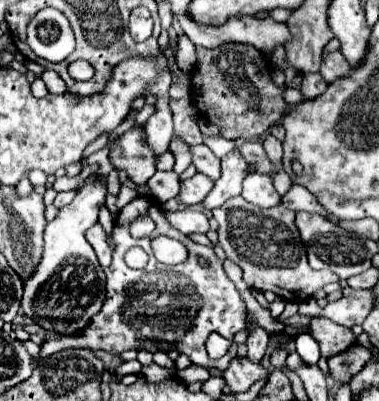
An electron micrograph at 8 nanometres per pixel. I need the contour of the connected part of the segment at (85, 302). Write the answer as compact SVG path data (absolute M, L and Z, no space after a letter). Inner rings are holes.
M102 176L94 184L90 180L78 188L76 198L64 206L58 216L46 224L44 230L44 250L42 260L24 282L22 312L32 318L34 324L56 334L78 334L94 314L100 312L106 300L106 274L84 238L86 228L98 222L98 210L106 200L106 188L102 186Z

